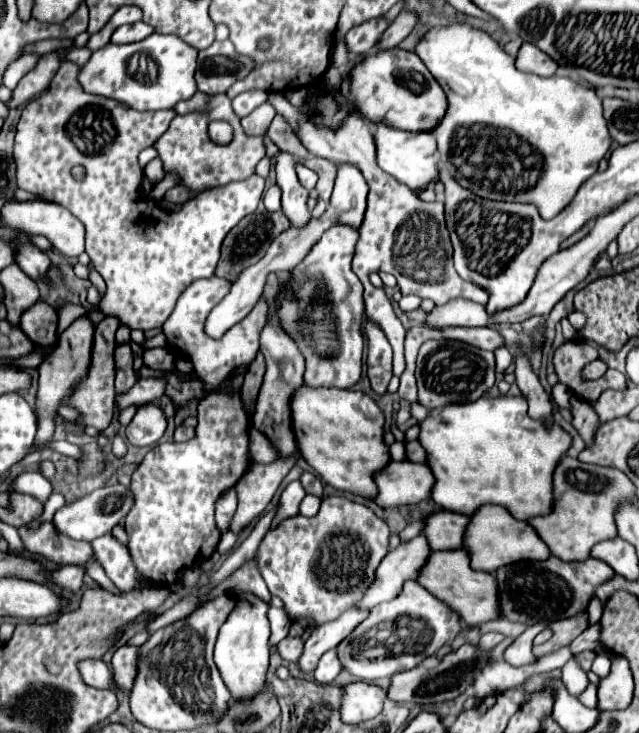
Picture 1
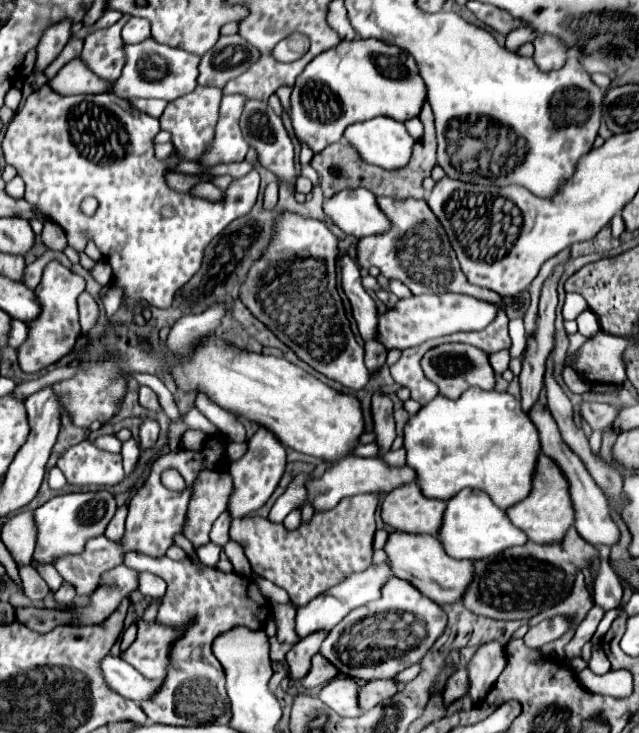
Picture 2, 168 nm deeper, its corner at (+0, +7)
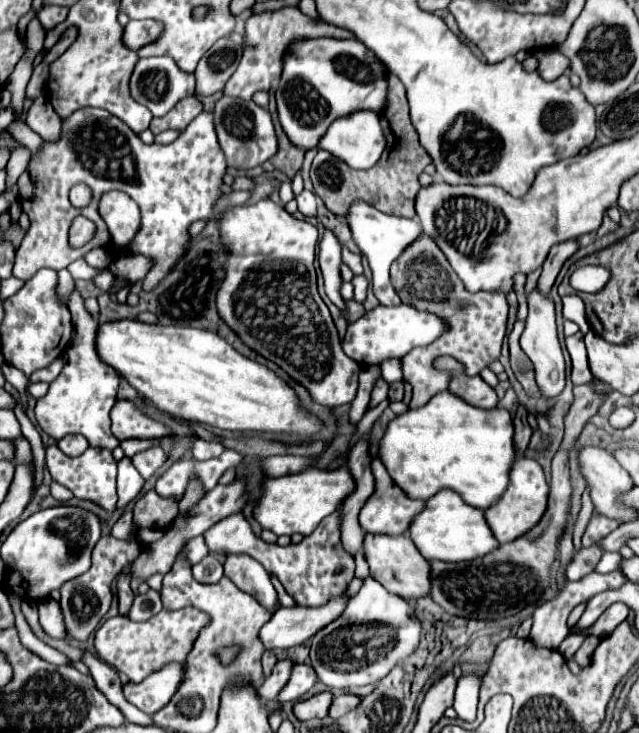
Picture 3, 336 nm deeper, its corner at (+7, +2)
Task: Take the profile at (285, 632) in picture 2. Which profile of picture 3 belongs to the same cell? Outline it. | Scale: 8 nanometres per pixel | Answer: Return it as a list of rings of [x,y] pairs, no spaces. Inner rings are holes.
[[[227,555],[225,575],[243,591],[257,597],[257,601],[265,607],[273,607],[277,603],[277,591],[269,581],[269,573],[249,555]]]

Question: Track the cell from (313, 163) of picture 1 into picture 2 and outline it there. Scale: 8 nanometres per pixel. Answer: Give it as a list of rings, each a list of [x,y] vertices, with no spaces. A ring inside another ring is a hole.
[[[426,102],[420,116],[418,116],[424,124],[424,138],[416,144],[412,160],[408,162],[406,168],[400,170],[384,170],[380,166],[372,166],[366,164],[364,160],[360,160],[360,154],[354,152],[354,148],[348,148],[348,144],[344,142],[336,142],[330,144],[328,148],[324,148],[322,152],[316,152],[310,166],[320,174],[320,188],[324,192],[326,198],[334,196],[336,192],[340,192],[342,188],[358,188],[364,186],[368,190],[372,190],[376,196],[392,196],[392,198],[422,198],[424,188],[422,188],[422,180],[430,176],[434,164],[436,164],[436,126],[434,126],[434,114],[430,104]]]

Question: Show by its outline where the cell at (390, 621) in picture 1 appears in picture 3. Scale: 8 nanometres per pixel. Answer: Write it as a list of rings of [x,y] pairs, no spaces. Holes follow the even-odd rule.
[[[367,577],[359,593],[349,599],[345,611],[323,627],[311,645],[311,663],[321,683],[329,689],[351,689],[383,679],[401,657],[417,649],[421,625],[409,609],[409,601],[389,593],[383,585]]]

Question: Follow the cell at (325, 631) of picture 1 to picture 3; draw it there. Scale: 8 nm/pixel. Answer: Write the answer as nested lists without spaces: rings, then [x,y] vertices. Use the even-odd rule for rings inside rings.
[[[281,659],[277,661],[277,665],[273,667],[271,675],[265,677],[255,689],[257,695],[261,697],[261,701],[271,701],[277,697],[277,693],[281,691],[281,687],[285,687],[285,681],[289,681],[289,669],[291,669],[293,661],[289,659]]]

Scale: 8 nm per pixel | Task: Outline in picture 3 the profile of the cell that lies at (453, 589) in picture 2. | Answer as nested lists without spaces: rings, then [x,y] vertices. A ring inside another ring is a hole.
[[[367,533],[363,539],[365,561],[369,563],[371,577],[381,583],[389,593],[395,593],[407,601],[413,597],[429,595],[429,561],[417,553],[413,541],[407,535],[375,535]]]

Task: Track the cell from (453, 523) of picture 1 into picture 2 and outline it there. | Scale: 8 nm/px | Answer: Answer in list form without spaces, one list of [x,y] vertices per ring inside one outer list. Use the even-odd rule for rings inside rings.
[[[408,484],[408,488],[396,488],[392,496],[386,496],[382,504],[382,520],[394,530],[438,536],[444,510],[444,500],[426,498],[418,484]]]

